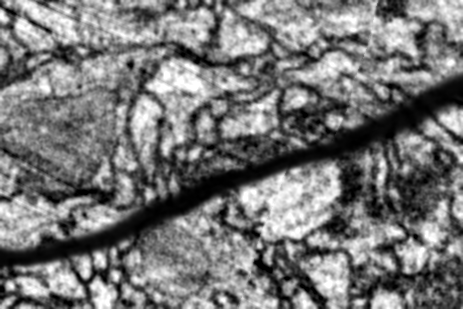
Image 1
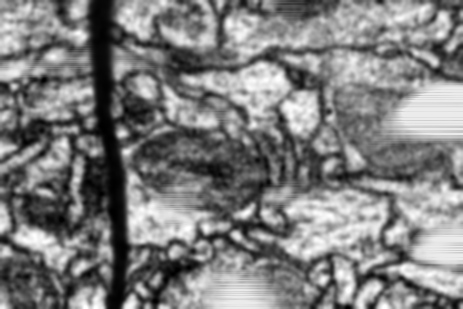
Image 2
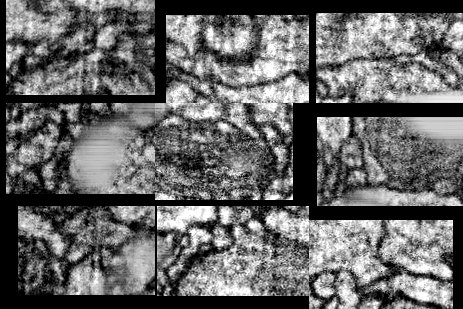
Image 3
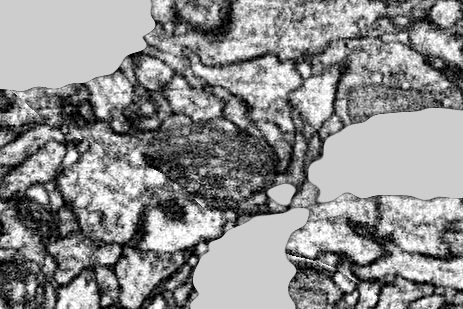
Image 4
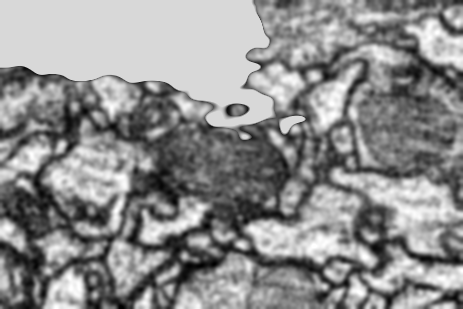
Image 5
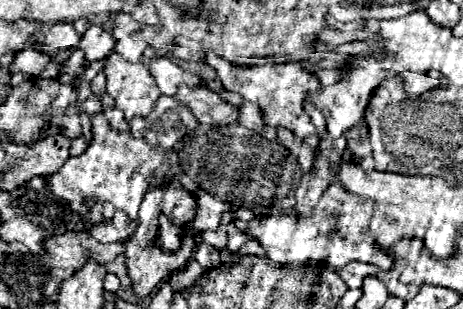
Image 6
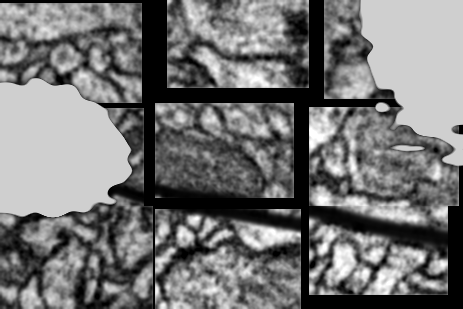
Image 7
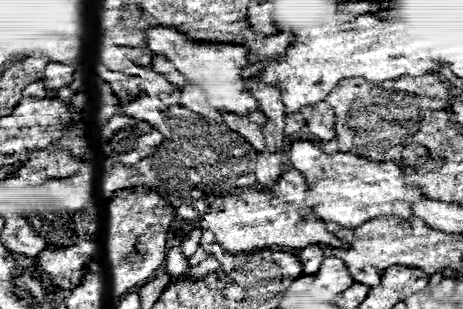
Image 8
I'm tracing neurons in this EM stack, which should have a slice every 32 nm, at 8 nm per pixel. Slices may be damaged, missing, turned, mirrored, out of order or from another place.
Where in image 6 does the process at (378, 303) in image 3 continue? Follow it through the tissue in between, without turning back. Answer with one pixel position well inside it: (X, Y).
(393, 308)

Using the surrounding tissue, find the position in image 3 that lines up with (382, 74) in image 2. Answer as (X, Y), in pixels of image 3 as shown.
(400, 87)

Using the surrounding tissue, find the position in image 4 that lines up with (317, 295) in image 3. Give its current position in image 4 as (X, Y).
(338, 288)

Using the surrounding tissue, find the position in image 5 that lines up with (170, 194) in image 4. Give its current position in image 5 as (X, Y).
(160, 188)

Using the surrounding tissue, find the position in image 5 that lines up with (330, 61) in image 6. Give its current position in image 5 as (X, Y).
(313, 59)

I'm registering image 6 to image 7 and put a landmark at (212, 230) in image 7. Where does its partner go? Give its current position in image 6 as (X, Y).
(235, 247)

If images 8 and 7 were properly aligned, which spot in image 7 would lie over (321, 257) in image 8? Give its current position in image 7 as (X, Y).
(331, 238)

